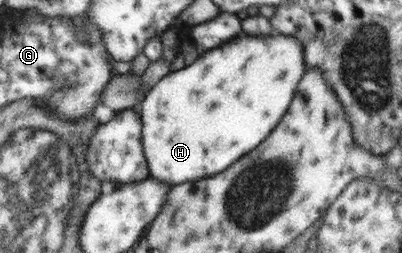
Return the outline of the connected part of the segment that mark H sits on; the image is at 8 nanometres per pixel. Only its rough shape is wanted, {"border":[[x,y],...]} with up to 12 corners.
{"border":[[240,34],[139,108],[170,187],[254,150],[306,72],[292,36]]}

